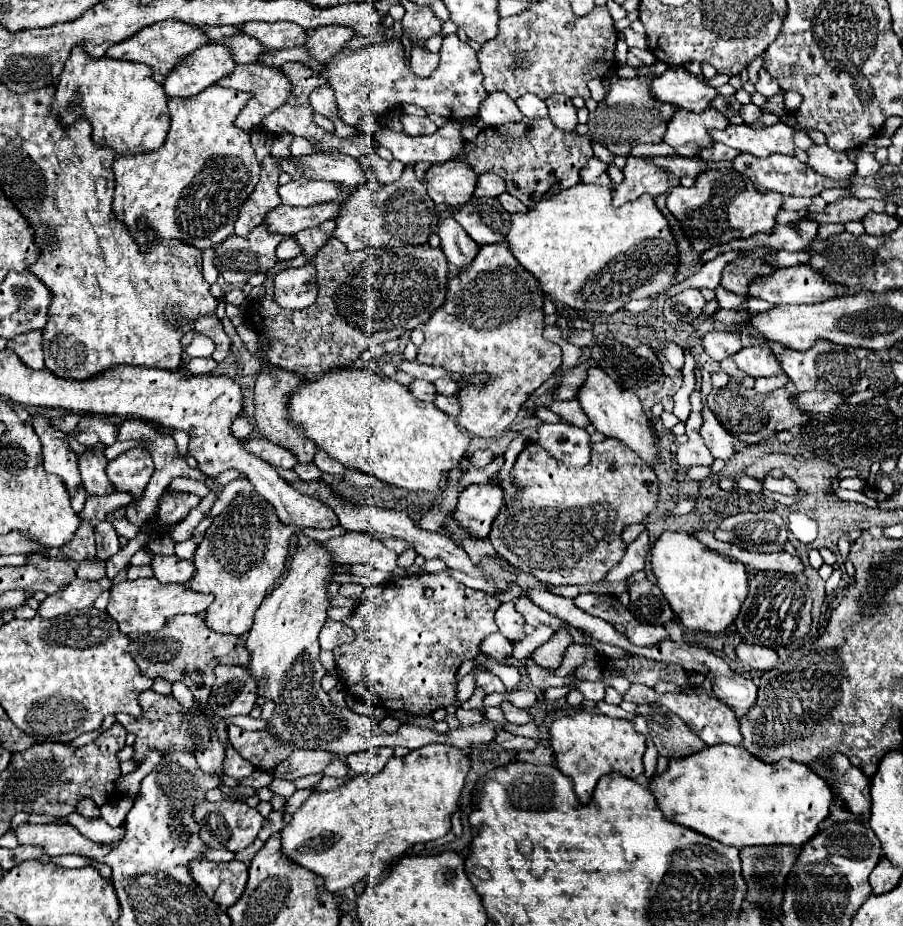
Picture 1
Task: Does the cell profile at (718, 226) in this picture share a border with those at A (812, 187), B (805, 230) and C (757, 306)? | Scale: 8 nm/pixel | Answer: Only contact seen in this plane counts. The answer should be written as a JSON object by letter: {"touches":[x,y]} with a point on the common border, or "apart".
{"A":{"touches":[756,186]},"B":{"touches":[740,238]},"C":"apart"}

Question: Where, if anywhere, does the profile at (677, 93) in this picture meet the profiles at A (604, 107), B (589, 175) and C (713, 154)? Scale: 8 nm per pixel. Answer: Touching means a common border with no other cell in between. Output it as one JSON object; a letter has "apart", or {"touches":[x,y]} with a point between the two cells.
{"A":{"touches":[659,98]},"B":"apart","C":"apart"}

